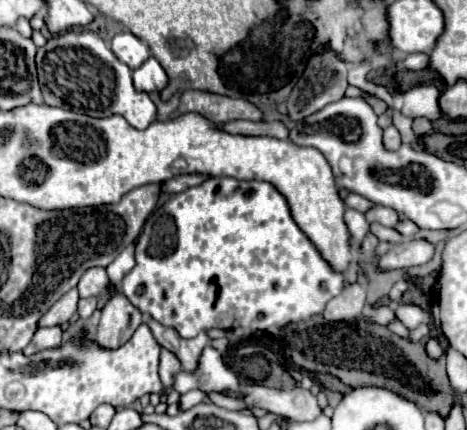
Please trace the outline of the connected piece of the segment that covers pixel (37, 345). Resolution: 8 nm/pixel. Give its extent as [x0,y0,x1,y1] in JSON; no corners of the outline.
[24,326,62,356]

